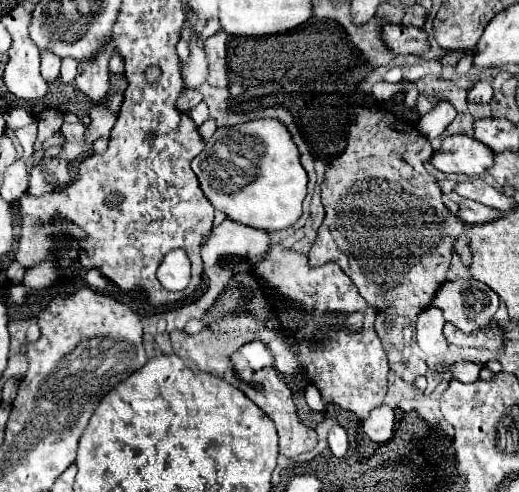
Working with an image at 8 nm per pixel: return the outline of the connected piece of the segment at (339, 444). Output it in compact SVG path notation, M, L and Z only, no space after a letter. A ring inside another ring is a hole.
M335 425L335 427L329 429L327 441L329 441L329 449L331 449L331 453L335 457L343 457L345 455L345 451L349 447L349 441L347 441L347 433L345 433L345 429L341 425Z

